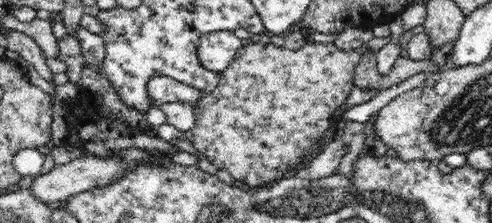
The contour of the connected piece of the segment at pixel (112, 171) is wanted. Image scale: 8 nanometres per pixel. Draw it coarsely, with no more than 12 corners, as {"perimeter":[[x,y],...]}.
{"perimeter":[[118,148],[86,153],[34,177],[51,205],[115,183],[138,165],[175,163],[172,155]]}

